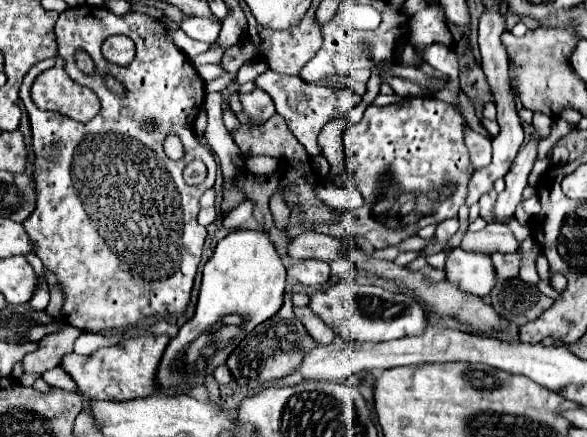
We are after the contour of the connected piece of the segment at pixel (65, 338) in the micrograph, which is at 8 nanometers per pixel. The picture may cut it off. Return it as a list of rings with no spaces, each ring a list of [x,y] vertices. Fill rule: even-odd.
[[[69,324],[63,326],[57,334],[47,334],[39,340],[39,348],[25,354],[23,358],[23,372],[25,374],[41,374],[45,370],[51,370],[59,364],[61,356],[67,352],[73,352],[73,342],[81,334],[79,328],[73,328]]]

